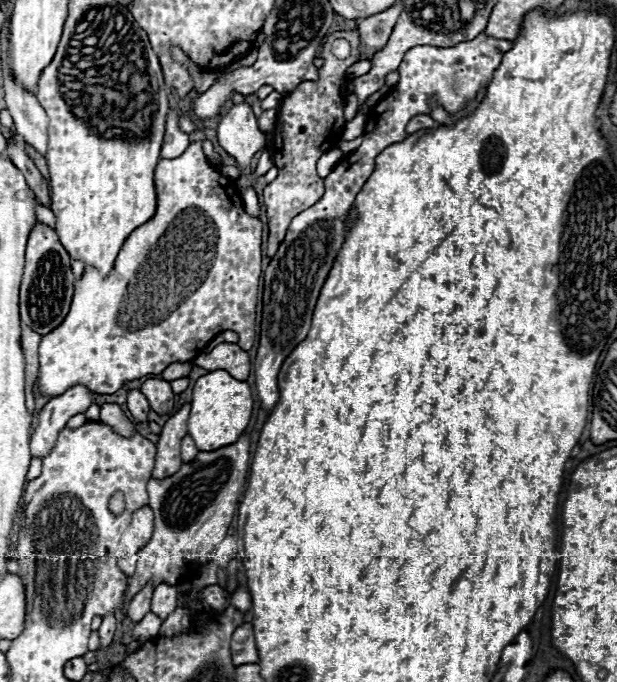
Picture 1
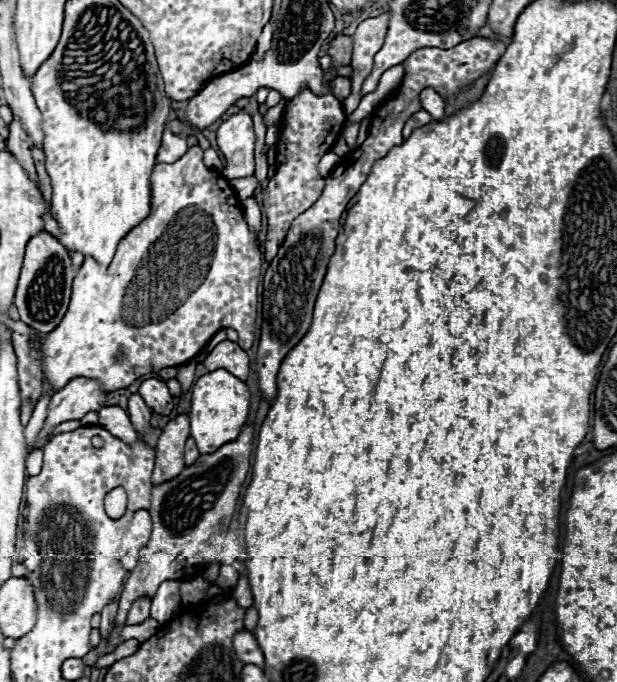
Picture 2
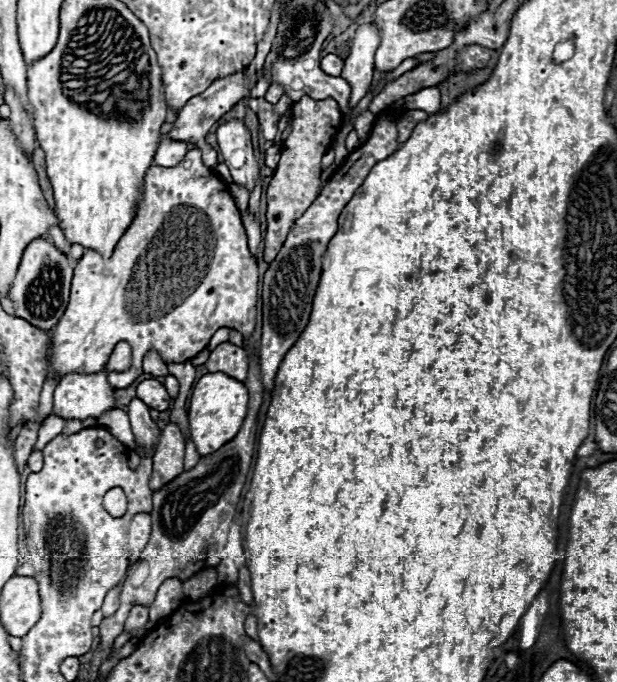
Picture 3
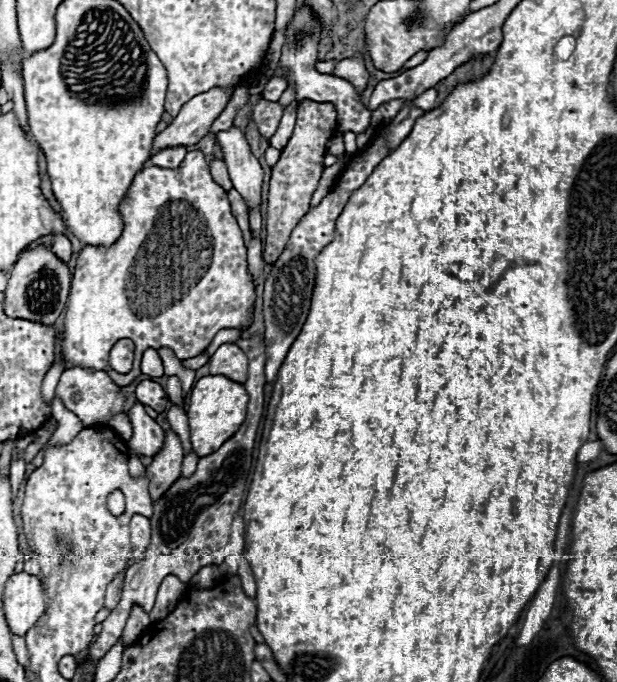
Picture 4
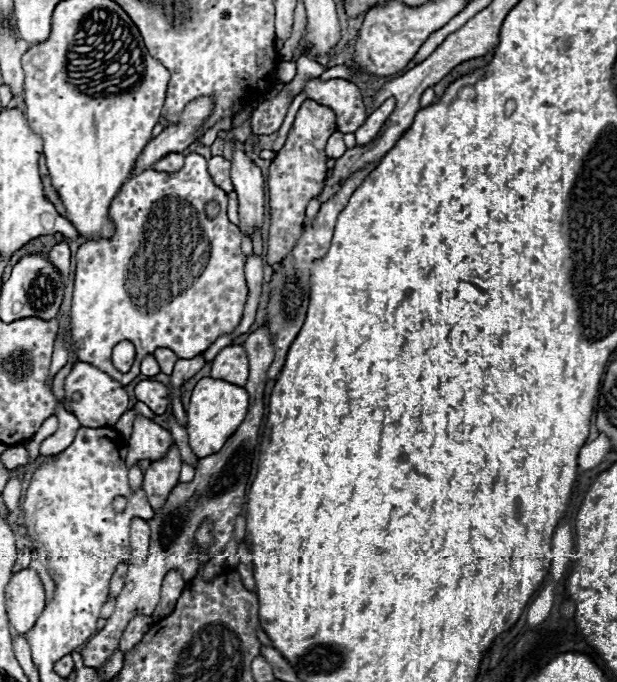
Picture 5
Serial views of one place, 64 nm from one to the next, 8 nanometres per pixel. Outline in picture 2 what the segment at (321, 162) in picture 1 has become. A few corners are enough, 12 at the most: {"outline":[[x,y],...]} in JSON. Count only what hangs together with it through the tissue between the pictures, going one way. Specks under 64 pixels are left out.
{"outline":[[327,152],[317,165],[319,174],[328,177],[340,158]]}

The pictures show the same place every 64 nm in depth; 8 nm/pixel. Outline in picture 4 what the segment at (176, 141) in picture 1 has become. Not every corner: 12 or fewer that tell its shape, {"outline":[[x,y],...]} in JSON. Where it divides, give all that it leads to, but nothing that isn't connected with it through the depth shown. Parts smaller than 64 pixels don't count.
{"outline":[[184,146],[158,150],[150,162],[160,168],[178,168]]}

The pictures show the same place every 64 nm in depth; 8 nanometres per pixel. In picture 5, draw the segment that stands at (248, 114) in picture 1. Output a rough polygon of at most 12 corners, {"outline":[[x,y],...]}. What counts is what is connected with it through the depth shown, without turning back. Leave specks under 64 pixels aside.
{"outline":[[228,132],[230,174],[240,200],[242,230],[264,222],[260,168]]}

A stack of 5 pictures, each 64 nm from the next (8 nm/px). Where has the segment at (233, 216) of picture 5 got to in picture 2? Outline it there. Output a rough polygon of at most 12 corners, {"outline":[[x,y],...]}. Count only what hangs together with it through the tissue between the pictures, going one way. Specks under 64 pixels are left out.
{"outline":[[256,176],[232,180],[238,198],[246,200],[258,186]]}

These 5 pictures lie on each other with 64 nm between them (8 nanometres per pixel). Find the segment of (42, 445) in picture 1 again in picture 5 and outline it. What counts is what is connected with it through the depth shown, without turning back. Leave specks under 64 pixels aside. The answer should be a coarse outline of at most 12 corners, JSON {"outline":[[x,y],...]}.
{"outline":[[76,362],[64,400],[82,426],[114,426],[128,410],[122,384]]}

